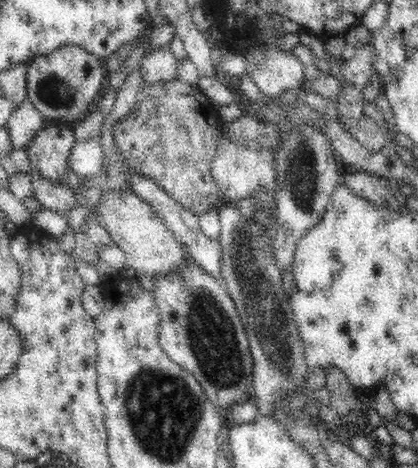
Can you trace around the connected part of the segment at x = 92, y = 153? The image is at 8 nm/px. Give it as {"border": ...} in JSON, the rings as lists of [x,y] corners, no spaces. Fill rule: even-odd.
{"border":[[[99,136],[74,142],[70,150],[70,167],[73,174],[85,176],[91,180],[101,174],[103,162],[105,162],[105,154],[103,154],[103,144]]]}

